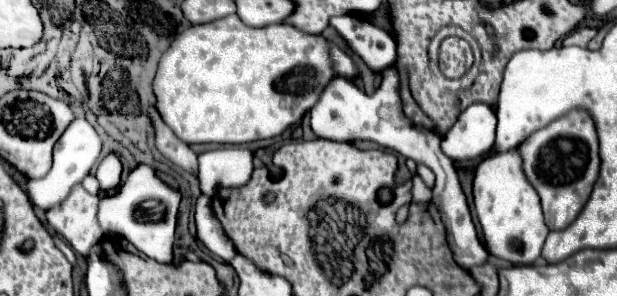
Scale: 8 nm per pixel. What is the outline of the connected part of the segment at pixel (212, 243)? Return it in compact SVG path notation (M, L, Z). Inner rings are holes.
M200 196L196 202L196 228L198 238L204 242L208 250L230 262L236 256L236 248L232 240L228 240L226 232L222 230L222 224L212 212L212 200L208 196Z

